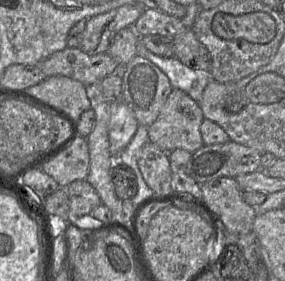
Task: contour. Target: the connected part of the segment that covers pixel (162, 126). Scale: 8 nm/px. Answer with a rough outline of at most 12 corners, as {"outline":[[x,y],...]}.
{"outline":[[173,89],[149,140],[167,153],[204,146],[198,102]]}

